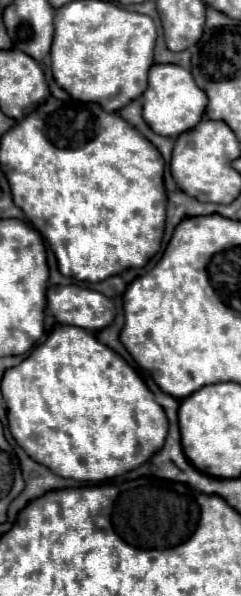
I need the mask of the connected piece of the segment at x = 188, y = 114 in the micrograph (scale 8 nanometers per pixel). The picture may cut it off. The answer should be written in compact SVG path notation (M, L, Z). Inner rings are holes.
M154 64L150 68L148 88L142 94L142 106L144 106L144 120L156 134L176 138L182 132L194 128L194 124L200 122L206 104L208 104L206 94L196 86L192 74L186 68L176 64Z

